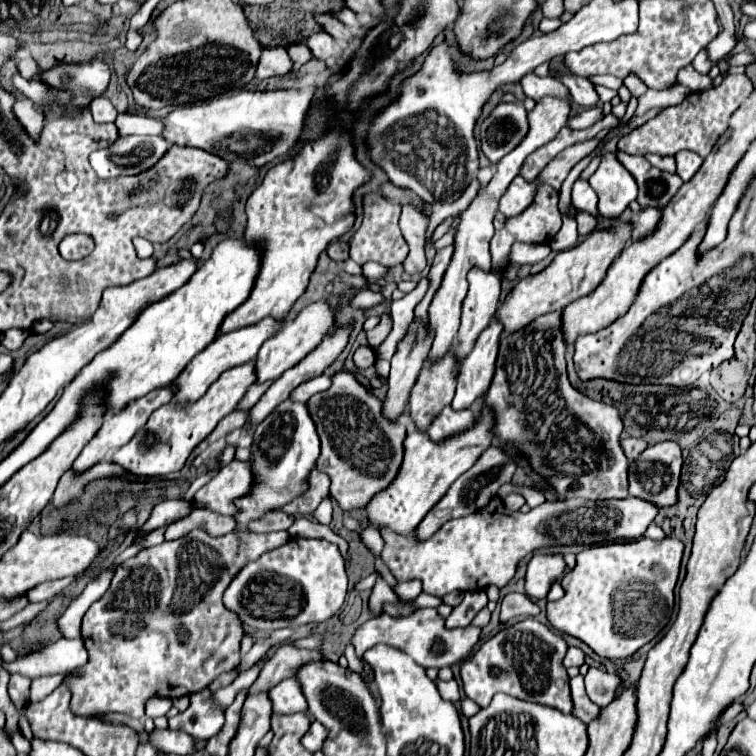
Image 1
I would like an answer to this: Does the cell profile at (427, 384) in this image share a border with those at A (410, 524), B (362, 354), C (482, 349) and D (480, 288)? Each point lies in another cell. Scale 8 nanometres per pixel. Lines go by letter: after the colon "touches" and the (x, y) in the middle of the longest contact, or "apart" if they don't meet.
A: touches (419, 430)
B: apart
C: touches (455, 385)
D: touches (455, 357)

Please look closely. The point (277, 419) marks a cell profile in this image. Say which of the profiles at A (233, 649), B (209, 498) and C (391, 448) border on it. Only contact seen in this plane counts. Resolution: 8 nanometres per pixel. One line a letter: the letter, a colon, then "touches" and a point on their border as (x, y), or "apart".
A: touches (240, 532)
B: touches (249, 491)
C: touches (316, 431)

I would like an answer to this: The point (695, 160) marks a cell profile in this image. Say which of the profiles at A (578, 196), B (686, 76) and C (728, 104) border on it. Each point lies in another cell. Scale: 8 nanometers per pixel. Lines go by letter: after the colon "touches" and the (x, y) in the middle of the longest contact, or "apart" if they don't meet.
A: apart
B: apart
C: touches (692, 151)

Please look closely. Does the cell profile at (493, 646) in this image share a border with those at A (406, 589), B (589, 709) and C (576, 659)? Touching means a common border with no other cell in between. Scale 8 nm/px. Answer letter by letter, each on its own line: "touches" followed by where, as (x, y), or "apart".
A: apart
B: touches (570, 696)
C: touches (563, 658)

